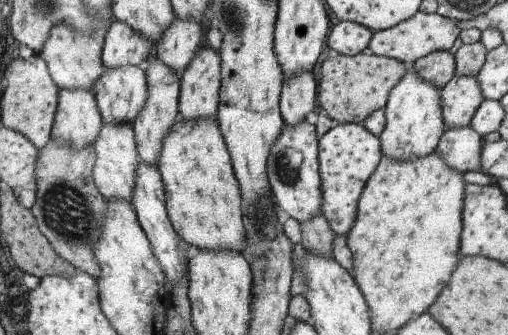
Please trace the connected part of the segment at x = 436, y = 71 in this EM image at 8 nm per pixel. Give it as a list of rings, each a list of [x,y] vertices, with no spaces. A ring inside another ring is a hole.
[[[449,51],[433,52],[415,61],[410,68],[418,73],[423,81],[441,90],[455,75],[455,56]]]

